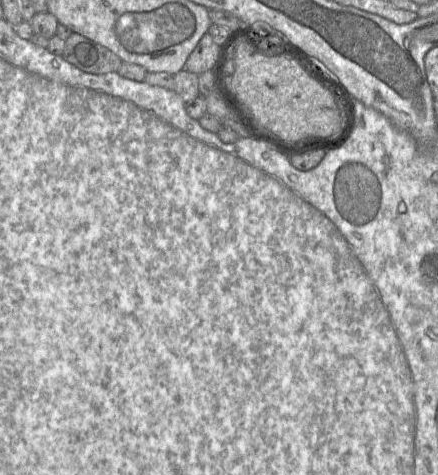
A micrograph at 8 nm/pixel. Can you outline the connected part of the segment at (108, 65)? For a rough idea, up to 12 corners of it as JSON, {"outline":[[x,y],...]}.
{"outline":[[73,32],[64,60],[90,74],[117,72],[114,52]]}

